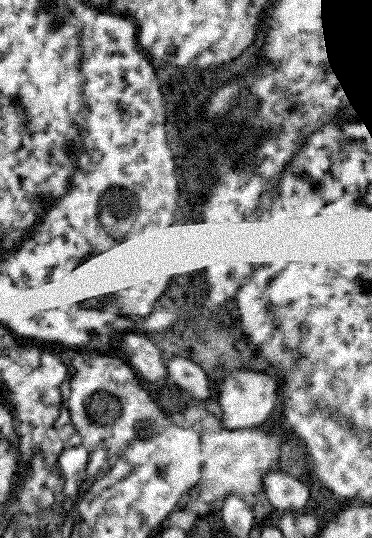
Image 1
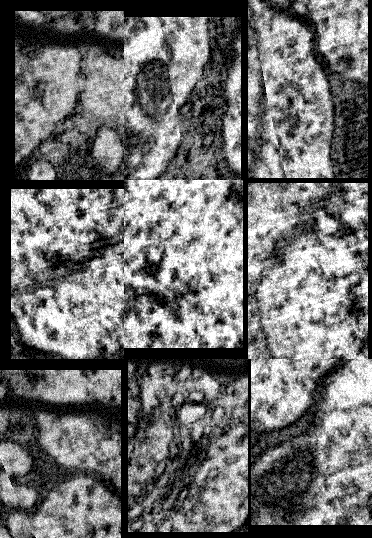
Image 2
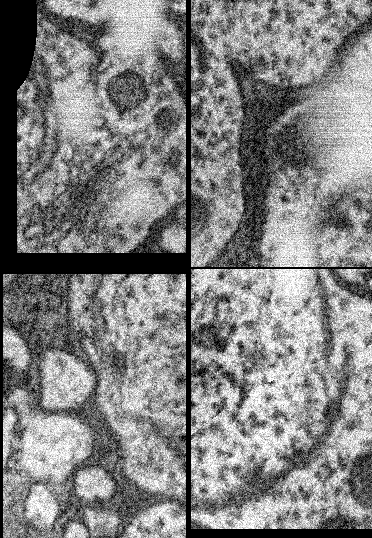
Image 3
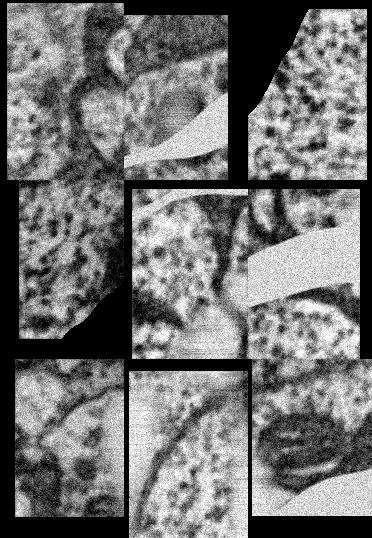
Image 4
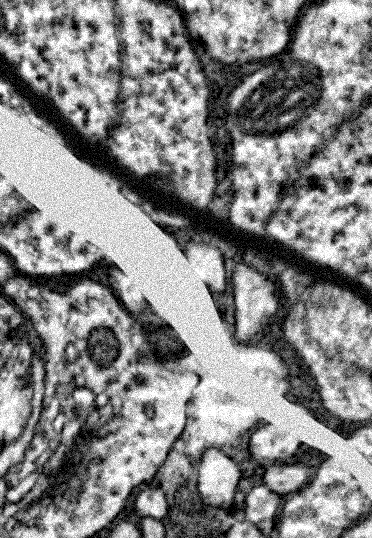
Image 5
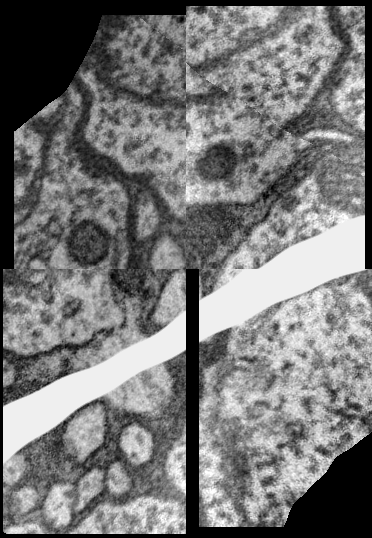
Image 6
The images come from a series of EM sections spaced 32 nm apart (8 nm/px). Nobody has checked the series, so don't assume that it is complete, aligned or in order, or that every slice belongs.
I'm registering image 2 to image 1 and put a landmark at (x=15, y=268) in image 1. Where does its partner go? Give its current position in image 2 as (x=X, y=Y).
(x=64, y=297)

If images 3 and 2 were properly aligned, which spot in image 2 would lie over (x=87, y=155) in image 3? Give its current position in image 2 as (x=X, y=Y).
(x=188, y=432)

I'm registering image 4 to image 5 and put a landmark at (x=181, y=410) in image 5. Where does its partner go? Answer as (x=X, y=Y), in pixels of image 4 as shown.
(x=67, y=422)

